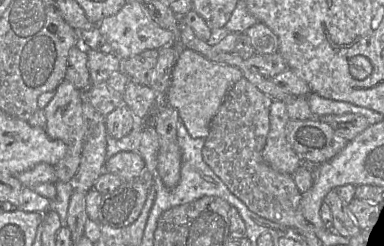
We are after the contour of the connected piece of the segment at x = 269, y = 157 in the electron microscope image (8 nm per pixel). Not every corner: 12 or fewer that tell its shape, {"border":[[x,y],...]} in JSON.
{"border":[[273,100],[262,158],[293,175],[304,162],[287,141],[286,103]]}

